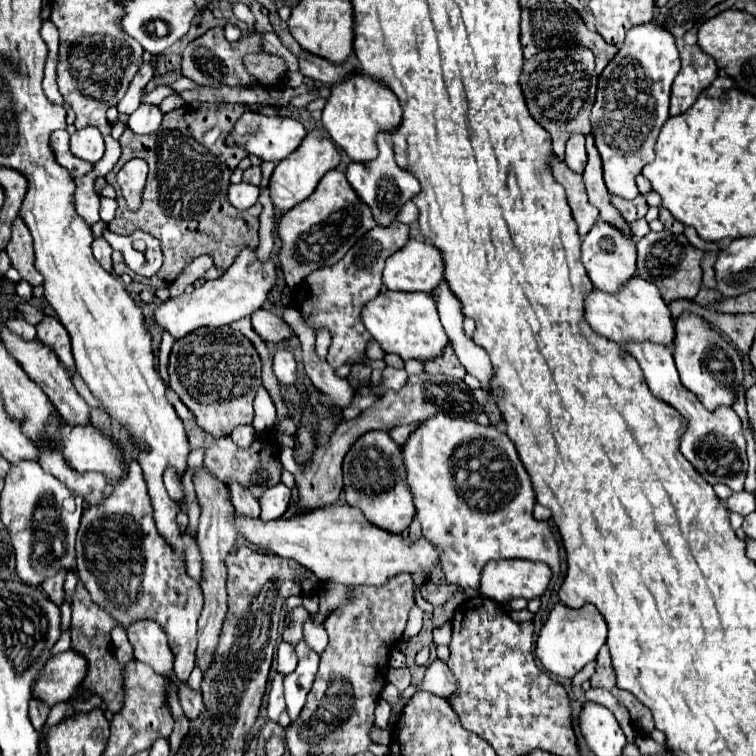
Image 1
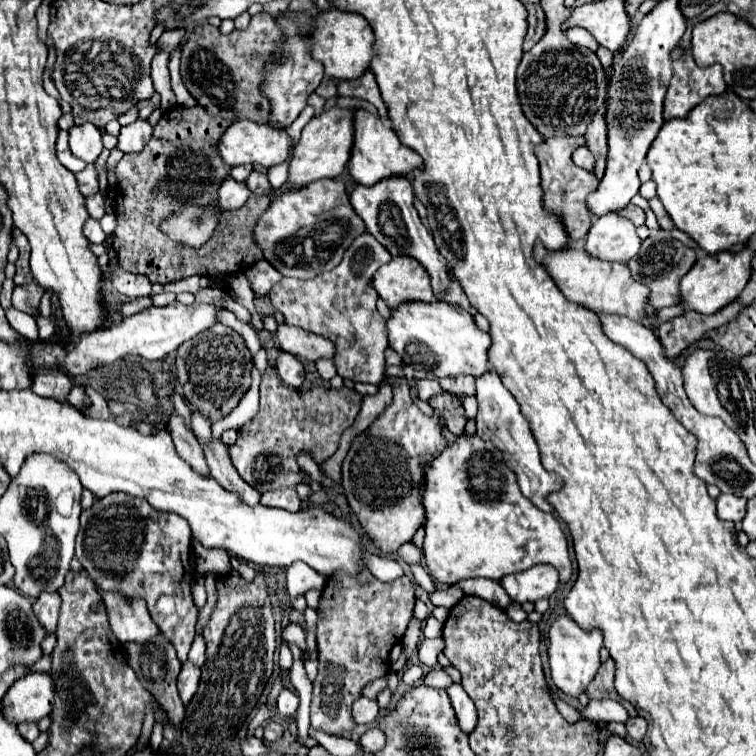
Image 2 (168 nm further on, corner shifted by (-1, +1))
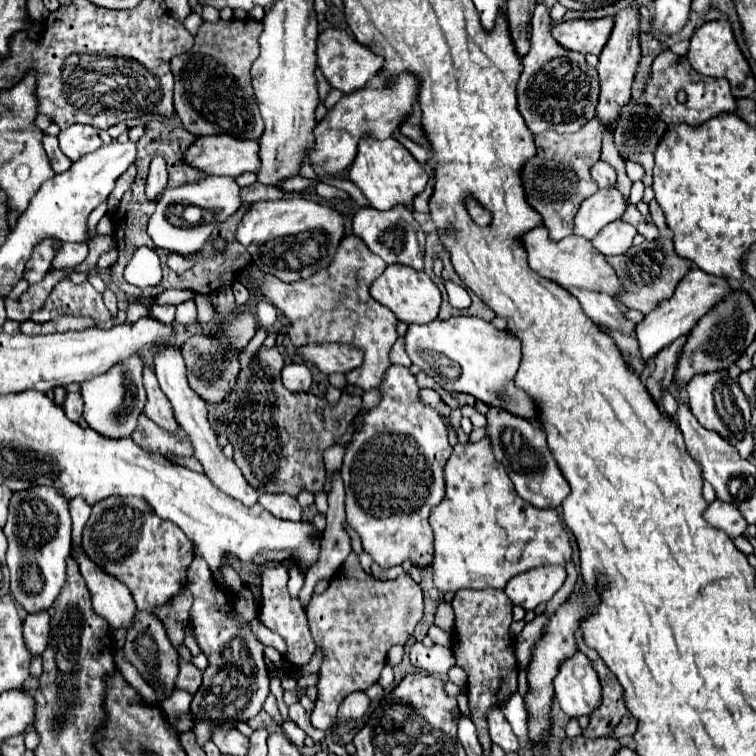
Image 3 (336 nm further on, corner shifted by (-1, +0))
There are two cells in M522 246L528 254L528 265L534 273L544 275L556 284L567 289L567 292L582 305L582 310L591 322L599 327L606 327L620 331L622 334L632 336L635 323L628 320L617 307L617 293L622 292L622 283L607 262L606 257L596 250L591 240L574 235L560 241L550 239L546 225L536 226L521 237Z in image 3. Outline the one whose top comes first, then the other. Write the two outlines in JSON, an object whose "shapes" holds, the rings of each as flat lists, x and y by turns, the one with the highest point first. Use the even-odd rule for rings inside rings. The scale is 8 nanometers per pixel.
{"shapes":[[[546,225,536,226,536,229,529,230,521,237,522,246,528,254,528,265,534,273,544,275,562,288,588,289,596,292,610,294,617,297,622,292,622,283,613,270,613,266,607,262,606,257,596,250,591,240,574,235,563,238,560,241,550,239]],[[570,287,567,292,582,305,582,310,591,322,599,327,606,327,620,331,622,334,632,336,635,323,628,320,617,307,617,299,610,294,596,292,588,289,575,289]]]}

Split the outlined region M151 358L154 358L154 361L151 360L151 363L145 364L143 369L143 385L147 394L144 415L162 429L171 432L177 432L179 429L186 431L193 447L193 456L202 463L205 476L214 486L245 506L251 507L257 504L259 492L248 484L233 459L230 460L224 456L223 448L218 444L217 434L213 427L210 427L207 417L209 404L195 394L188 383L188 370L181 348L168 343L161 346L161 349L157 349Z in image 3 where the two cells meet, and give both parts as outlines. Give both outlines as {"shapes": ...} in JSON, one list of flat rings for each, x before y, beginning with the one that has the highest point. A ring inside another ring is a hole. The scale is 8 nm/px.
{"shapes":[[[168,343,165,346,161,346,161,349,157,349,151,355,151,358,154,358,154,361,151,360,151,364,153,365,160,389,162,389,162,393,165,394,172,405,176,422,178,422,182,430,187,432,187,437,189,437,193,447,193,456,202,463,205,476,219,490,222,490,222,492,225,492,234,500,242,502,245,506,251,507,257,504,259,492,248,484,233,459,230,460,224,456,223,448,218,444,217,434,213,427,210,427,209,418,207,417,209,404,203,398,200,398,198,394,195,394,194,390,191,389,190,383,188,383,188,370,181,348]],[[147,363,143,369,143,385,147,394,147,402,144,406,144,415,150,418,162,429,177,432,181,427,174,418,172,405,165,394,162,393,151,363]]]}

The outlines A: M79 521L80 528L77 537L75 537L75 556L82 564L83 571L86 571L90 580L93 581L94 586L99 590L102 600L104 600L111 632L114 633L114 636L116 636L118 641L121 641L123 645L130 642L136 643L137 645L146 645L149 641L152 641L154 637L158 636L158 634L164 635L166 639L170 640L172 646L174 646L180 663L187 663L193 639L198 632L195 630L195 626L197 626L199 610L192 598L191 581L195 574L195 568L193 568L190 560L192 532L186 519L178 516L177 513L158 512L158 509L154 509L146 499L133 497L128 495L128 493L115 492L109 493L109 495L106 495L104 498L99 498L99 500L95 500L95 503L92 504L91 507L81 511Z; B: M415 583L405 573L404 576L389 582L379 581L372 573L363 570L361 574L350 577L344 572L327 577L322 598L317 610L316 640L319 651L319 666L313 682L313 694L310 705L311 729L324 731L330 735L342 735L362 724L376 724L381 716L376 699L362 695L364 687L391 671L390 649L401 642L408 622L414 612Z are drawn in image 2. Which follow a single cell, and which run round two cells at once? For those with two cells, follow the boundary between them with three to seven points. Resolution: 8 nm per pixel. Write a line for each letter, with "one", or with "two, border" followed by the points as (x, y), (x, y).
A: two, border (99, 590), (115, 591), (126, 598), (141, 599), (146, 604), (147, 611), (161, 633)
B: two, border (363, 696), (360, 696), (351, 705), (352, 716), (357, 723)

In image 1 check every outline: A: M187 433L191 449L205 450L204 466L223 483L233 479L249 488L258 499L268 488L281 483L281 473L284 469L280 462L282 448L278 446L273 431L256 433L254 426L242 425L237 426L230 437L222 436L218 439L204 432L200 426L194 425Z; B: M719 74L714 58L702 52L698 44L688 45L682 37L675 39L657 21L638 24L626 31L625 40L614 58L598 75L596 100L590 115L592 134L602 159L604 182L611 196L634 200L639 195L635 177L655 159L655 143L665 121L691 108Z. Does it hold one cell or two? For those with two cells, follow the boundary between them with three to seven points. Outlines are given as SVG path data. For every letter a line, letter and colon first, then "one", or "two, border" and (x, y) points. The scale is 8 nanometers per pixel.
A: two, border (256, 433), (248, 446), (237, 445), (230, 436)
B: two, border (676, 39), (679, 70), (674, 77), (669, 93), (670, 115)

